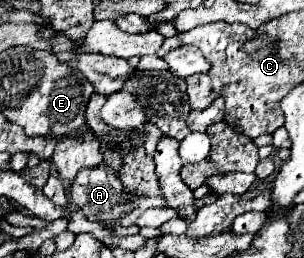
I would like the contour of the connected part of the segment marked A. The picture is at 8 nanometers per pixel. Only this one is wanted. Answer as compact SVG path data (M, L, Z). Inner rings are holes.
M100 164L100 166L86 166L78 172L78 176L72 180L72 186L70 186L70 200L74 206L78 206L86 218L90 220L98 220L100 224L108 226L108 228L116 228L116 226L132 226L136 224L136 218L150 206L160 206L164 208L166 202L164 198L138 198L134 194L126 194L122 190L122 184L118 182L116 174Z

